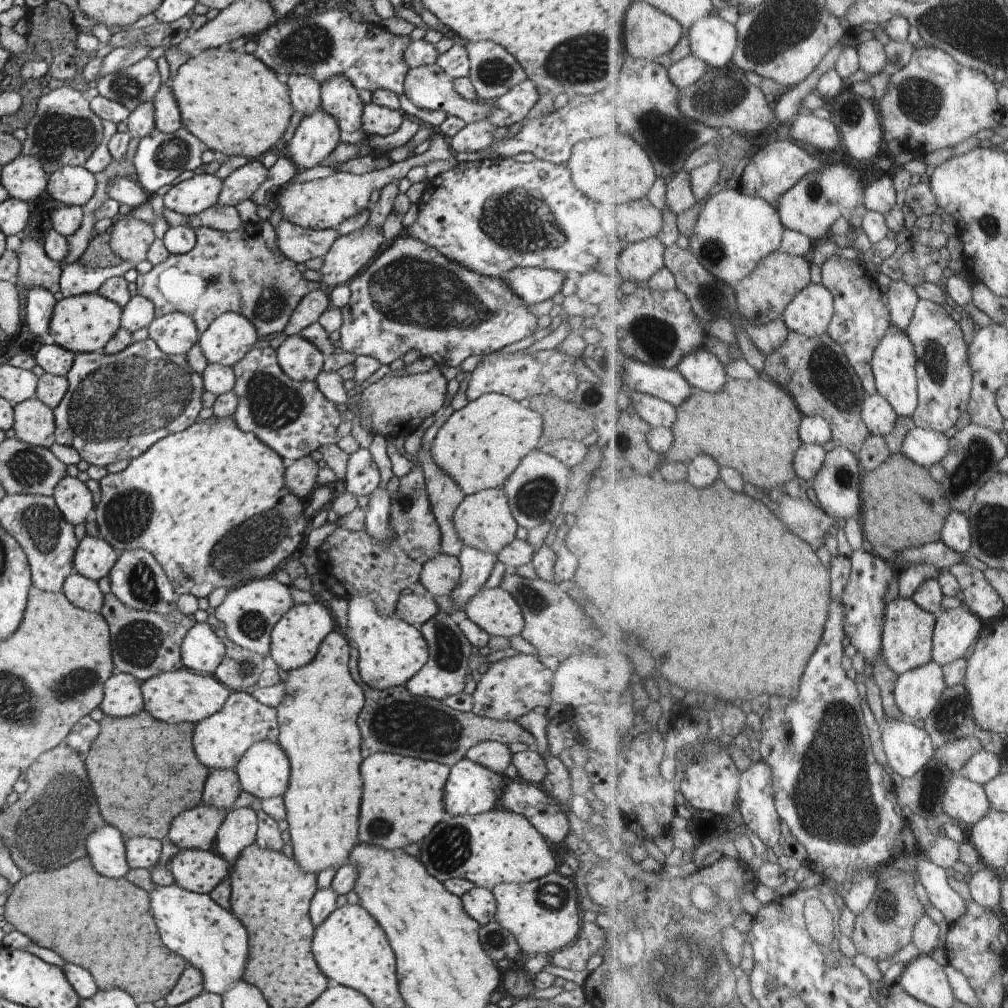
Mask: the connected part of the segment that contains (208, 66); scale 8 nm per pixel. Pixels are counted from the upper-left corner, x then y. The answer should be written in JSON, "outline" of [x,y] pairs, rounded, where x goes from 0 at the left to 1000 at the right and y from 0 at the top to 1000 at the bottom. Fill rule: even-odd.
{"outline":[[[225,46],[206,49],[190,56],[176,69],[169,81],[180,111],[181,126],[206,148],[218,150],[223,156],[258,158],[261,153],[274,147],[293,110],[287,96],[287,85],[282,77],[266,67],[252,54],[237,54],[228,51]]]}

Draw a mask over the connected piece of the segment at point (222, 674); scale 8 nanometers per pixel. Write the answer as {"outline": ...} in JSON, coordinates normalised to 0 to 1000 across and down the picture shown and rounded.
{"outline":[[[221,633],[223,650],[211,671],[229,686],[246,686],[263,666],[262,652]]]}

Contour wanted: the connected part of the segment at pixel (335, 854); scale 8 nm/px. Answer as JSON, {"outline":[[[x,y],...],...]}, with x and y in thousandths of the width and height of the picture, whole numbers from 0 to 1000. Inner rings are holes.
{"outline":[[[330,625],[323,631],[308,659],[286,667],[282,676],[283,691],[275,700],[277,731],[275,736],[288,753],[288,770],[281,795],[286,822],[284,830],[291,839],[291,852],[301,865],[313,869],[323,861],[336,862],[356,835],[356,808],[360,776],[357,774],[359,729],[354,712],[361,702],[362,690],[346,666],[347,636]]]}

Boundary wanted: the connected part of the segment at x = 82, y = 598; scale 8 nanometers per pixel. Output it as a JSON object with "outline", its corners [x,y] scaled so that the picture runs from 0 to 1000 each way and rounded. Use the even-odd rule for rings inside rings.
{"outline":[[[71,567],[65,572],[61,585],[74,602],[84,606],[99,607],[103,589],[96,576]]]}

